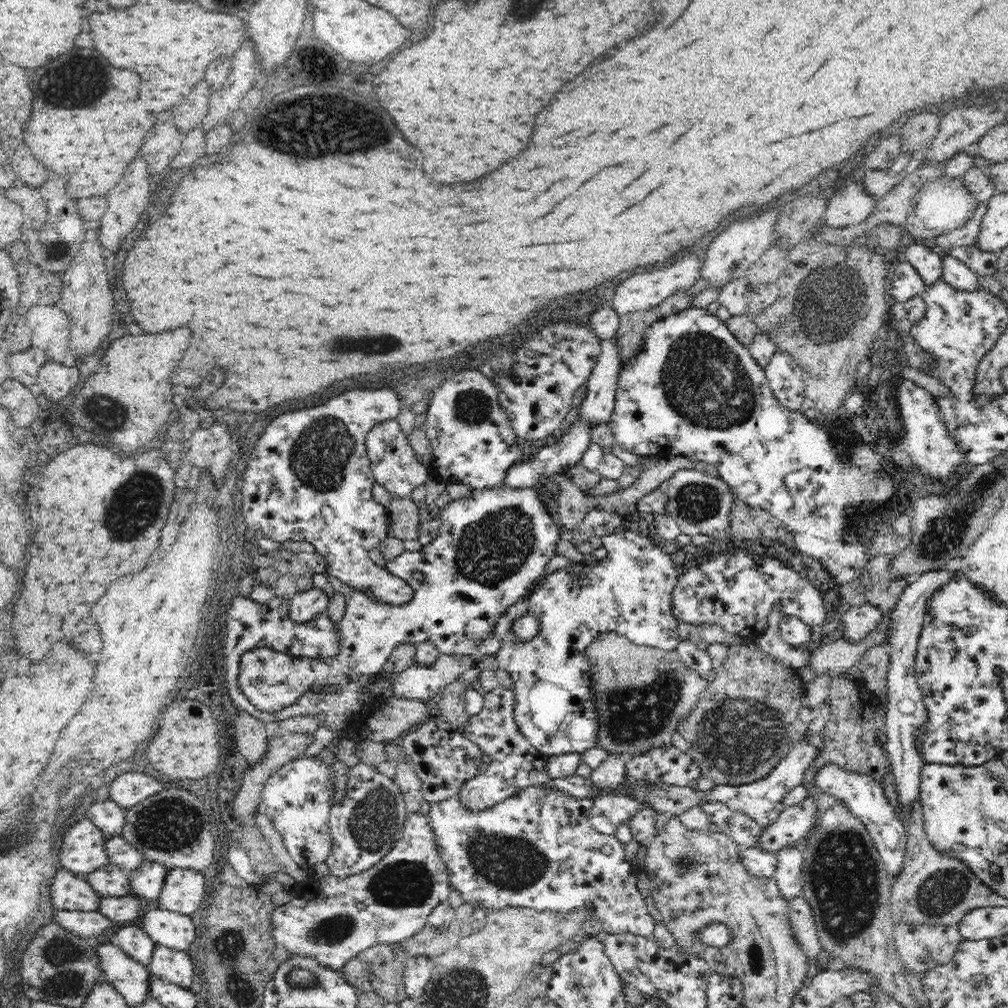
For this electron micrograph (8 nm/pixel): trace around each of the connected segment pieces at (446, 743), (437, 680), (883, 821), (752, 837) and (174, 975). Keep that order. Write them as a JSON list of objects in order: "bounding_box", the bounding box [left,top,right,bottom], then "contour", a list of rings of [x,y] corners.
[{"bounding_box":[399,718,490,806],"contour":[[[440,718],[421,723],[415,731],[406,734],[402,740],[402,746],[399,753],[408,758],[412,768],[420,777],[425,806],[432,802],[438,802],[438,800],[459,796],[466,782],[480,776],[490,764],[490,757],[475,742],[468,740],[459,730],[453,730]]]},{"bounding_box":[390,655,472,701],"contour":[[[440,655],[437,661],[431,667],[414,667],[409,666],[403,673],[390,676],[390,680],[394,685],[394,691],[397,696],[405,696],[406,698],[417,698],[426,701],[440,693],[448,685],[459,679],[459,675],[468,670],[472,666],[470,659]]]},{"bounding_box":[817,765,907,875],"contour":[[[834,765],[824,767],[817,774],[817,785],[831,796],[844,801],[850,812],[858,819],[872,840],[873,847],[880,854],[886,872],[896,875],[901,868],[904,857],[905,843],[907,840],[904,822],[886,797],[886,787],[876,785],[872,776],[865,772],[851,772],[838,769]]]},{"bounding_box":[698,800,766,851],"contour":[[[700,800],[698,807],[706,813],[709,822],[716,824],[722,834],[740,849],[766,851],[762,845],[763,829],[752,823],[742,812],[734,810],[718,800]]]},{"bounding_box":[148,945,193,989],"contour":[[[155,945],[148,964],[149,973],[166,983],[188,989],[193,982],[193,964],[187,951]]]}]

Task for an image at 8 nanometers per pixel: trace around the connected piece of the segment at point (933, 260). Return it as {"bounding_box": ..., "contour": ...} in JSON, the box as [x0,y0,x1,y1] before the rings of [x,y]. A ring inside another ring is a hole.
{"bounding_box":[899,244,941,284],"contour":[[[908,244],[900,249],[899,258],[903,258],[917,268],[925,284],[932,284],[941,278],[941,251],[929,244]]]}

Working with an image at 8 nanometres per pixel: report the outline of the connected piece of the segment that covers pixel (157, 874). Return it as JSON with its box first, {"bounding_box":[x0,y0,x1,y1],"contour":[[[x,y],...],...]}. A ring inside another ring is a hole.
{"bounding_box":[127,862,168,904],"contour":[[[142,862],[134,871],[127,873],[128,896],[140,904],[158,901],[167,872],[168,869],[160,864]]]}

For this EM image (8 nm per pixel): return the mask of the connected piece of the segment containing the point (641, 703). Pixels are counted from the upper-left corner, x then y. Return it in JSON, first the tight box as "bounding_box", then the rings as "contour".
{"bounding_box":[582,632,714,757],"contour":[[[615,632],[596,638],[586,646],[582,656],[582,659],[586,659],[586,665],[590,666],[590,694],[598,723],[596,746],[614,755],[629,754],[635,757],[646,755],[652,749],[671,747],[674,744],[672,738],[680,730],[681,722],[693,712],[714,676],[714,673],[703,674],[698,668],[685,666],[676,648],[665,650],[636,645]]]}

